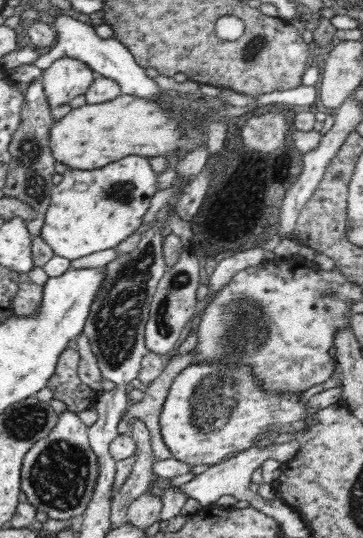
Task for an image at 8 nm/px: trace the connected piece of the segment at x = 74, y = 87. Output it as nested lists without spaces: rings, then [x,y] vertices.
[[[60,57],[52,61],[52,64],[44,69],[41,75],[41,82],[50,108],[61,107],[65,103],[70,103],[74,97],[85,94],[95,77],[94,71],[83,60]]]

